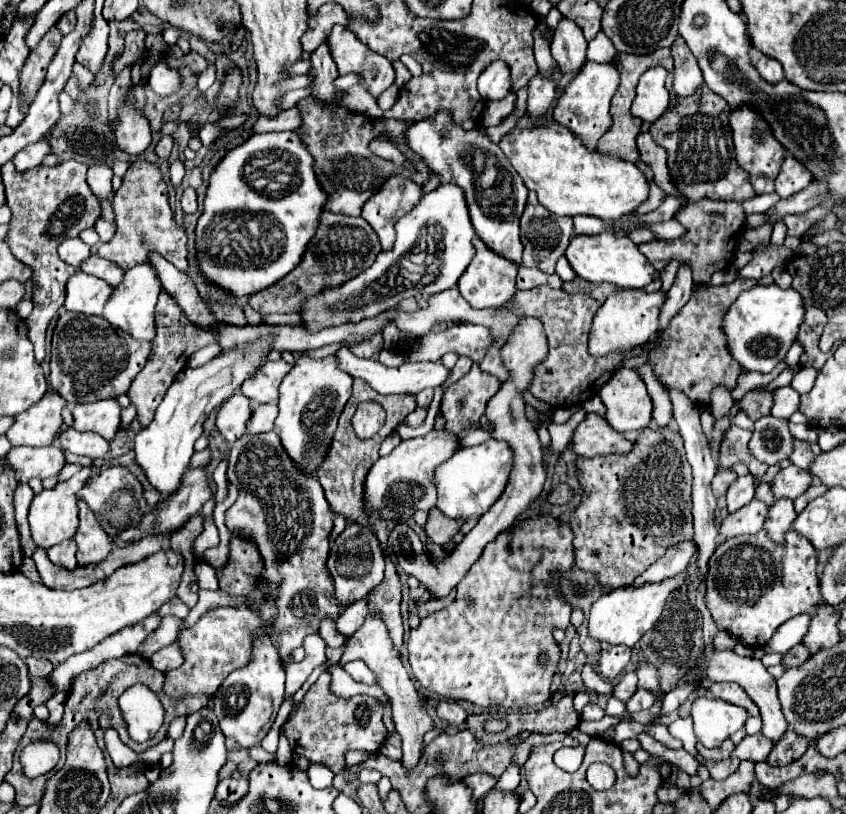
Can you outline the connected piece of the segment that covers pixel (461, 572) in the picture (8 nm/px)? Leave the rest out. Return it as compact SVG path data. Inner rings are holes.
M520 318L518 324L514 326L512 334L500 348L502 354L502 364L506 364L508 370L508 380L502 384L498 394L490 398L486 406L486 418L494 428L494 438L496 440L506 440L510 450L514 452L514 466L506 484L506 492L490 506L490 510L478 520L478 524L464 536L460 544L454 546L454 552L446 556L438 566L432 564L432 560L426 554L420 554L420 540L412 532L404 532L404 524L398 524L392 528L390 536L394 542L394 552L398 558L398 566L402 572L408 576L414 576L432 598L446 598L452 588L458 586L458 582L470 572L470 566L480 558L484 546L494 540L500 532L512 526L512 522L534 502L544 486L544 466L542 466L542 446L538 440L538 434L534 426L526 418L526 402L524 402L524 392L530 390L530 382L534 378L534 368L546 360L548 354L548 342L546 342L546 332L542 332L542 322L538 318Z

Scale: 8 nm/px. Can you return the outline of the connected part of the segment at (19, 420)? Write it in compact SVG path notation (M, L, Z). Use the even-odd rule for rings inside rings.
M46 394L30 410L14 416L6 438L12 446L50 446L60 434L64 406L66 400L60 394Z

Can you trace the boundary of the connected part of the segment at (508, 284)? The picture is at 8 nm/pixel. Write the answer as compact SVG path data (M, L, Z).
M478 236L474 238L474 248L476 248L476 256L466 268L466 274L462 274L462 278L458 280L458 290L472 308L498 308L506 304L512 298L512 294L516 294L518 266L488 250L488 246Z

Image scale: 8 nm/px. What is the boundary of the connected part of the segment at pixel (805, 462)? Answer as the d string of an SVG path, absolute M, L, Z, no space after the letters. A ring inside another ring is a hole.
M794 438L794 452L790 456L792 464L808 470L808 466L812 464L812 460L820 454L820 446L816 442L804 442L804 440L796 440Z

